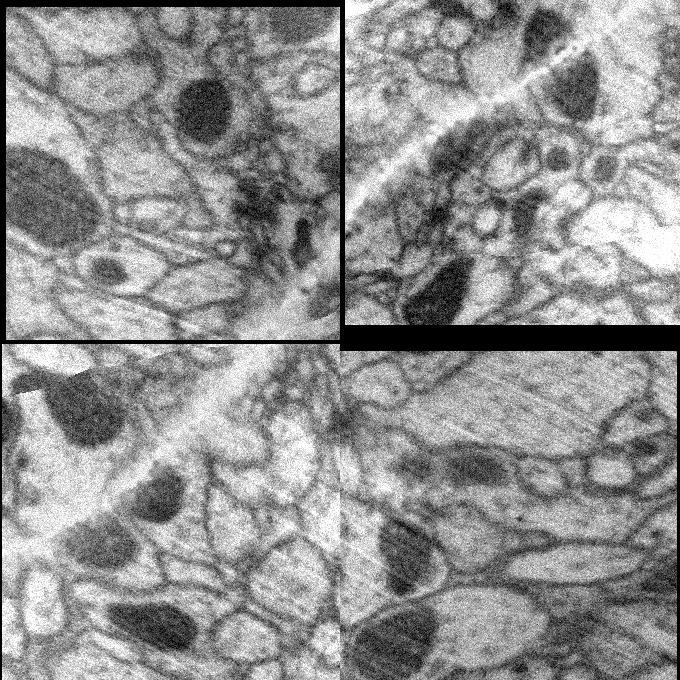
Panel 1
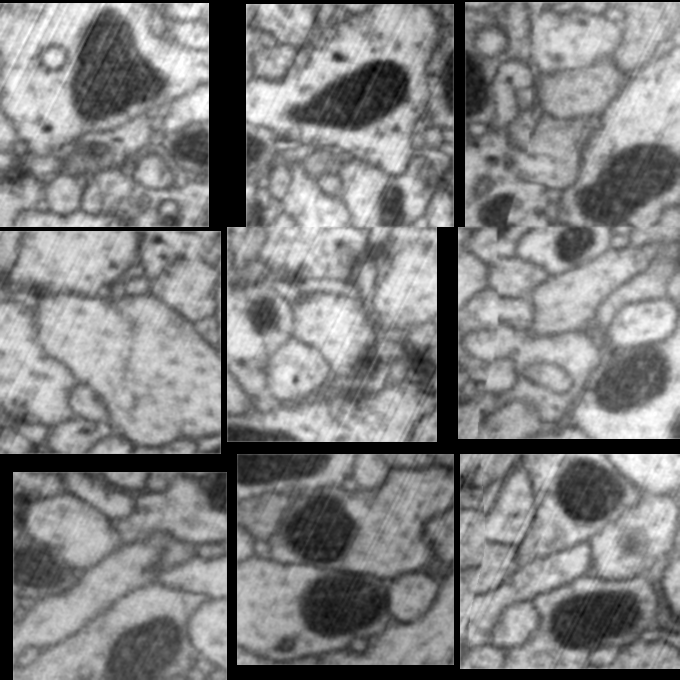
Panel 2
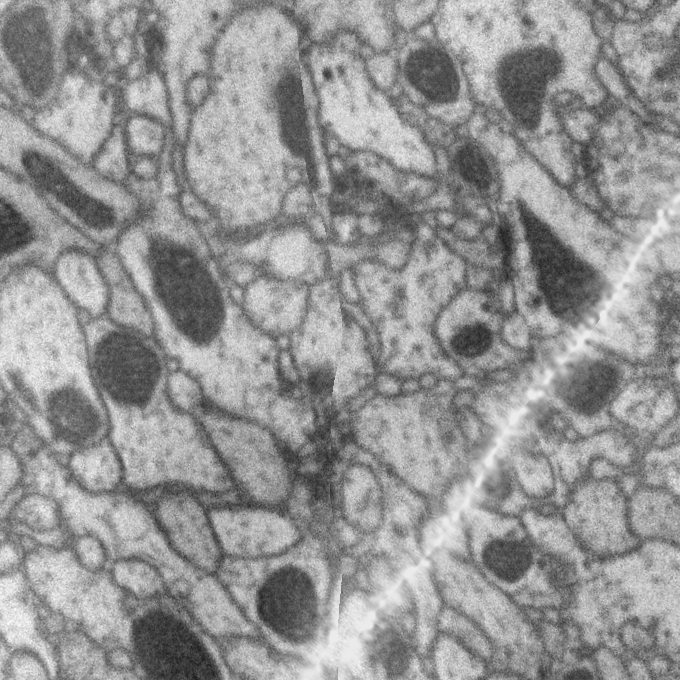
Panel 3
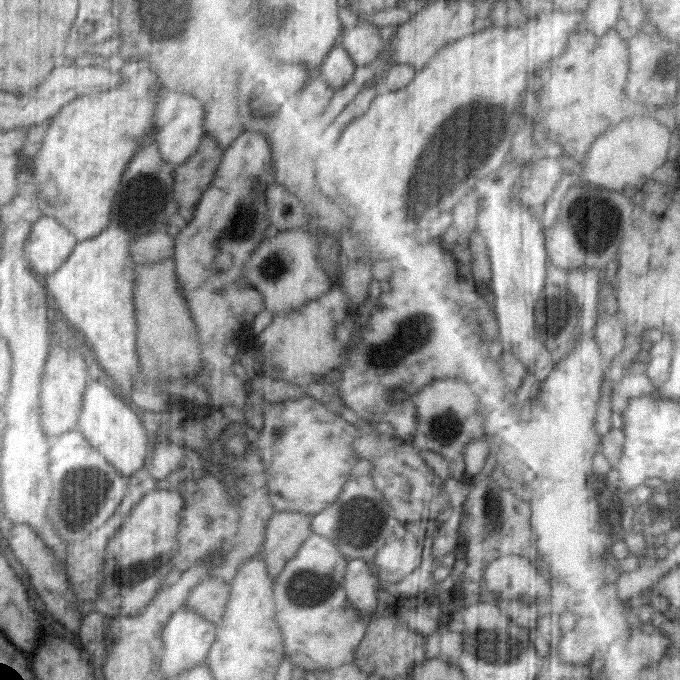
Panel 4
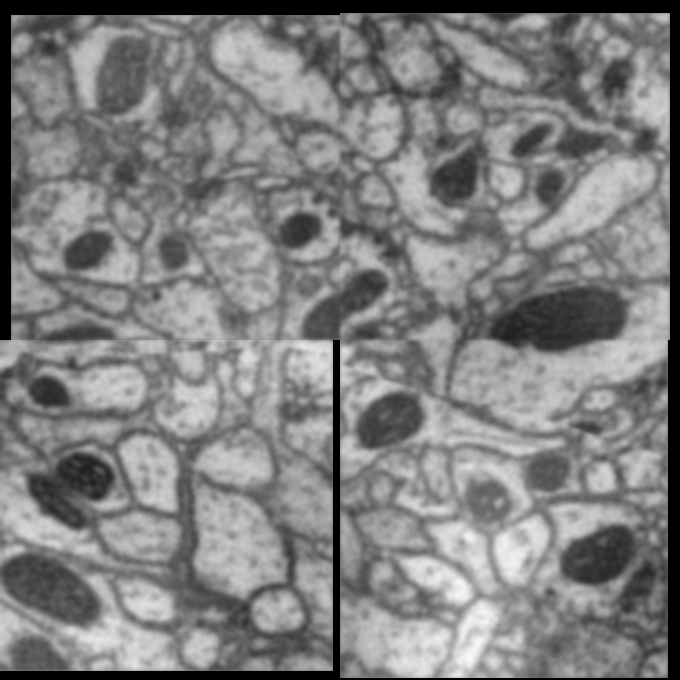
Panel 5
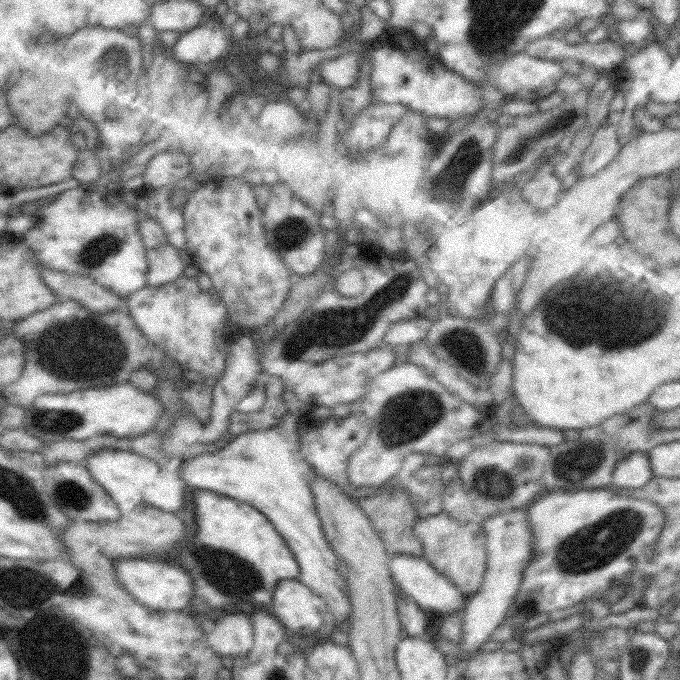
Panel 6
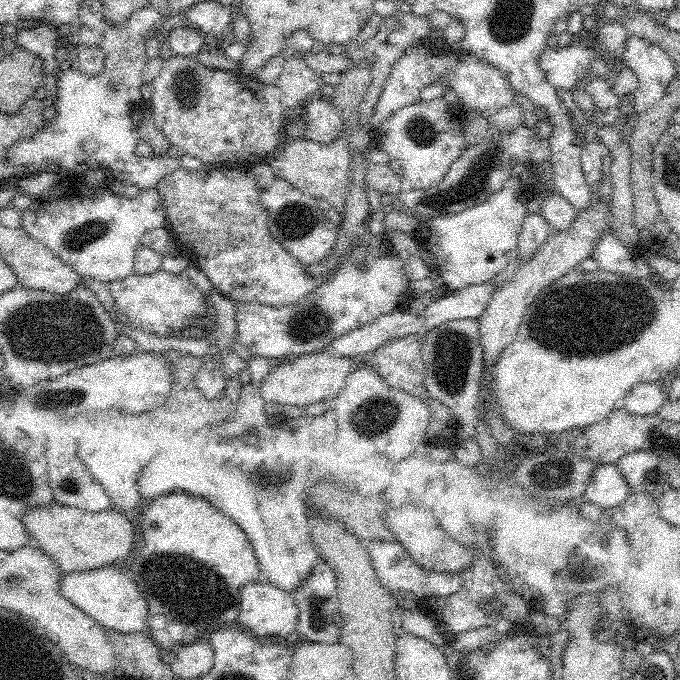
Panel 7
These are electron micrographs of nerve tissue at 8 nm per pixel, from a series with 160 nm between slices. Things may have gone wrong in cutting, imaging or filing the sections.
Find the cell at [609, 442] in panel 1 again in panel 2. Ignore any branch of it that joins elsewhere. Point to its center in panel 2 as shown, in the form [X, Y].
[85, 403]

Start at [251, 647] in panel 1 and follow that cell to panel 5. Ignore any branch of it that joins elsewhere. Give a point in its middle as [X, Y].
[148, 602]

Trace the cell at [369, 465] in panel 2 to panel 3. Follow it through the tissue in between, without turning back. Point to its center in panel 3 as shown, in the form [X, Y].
[184, 392]

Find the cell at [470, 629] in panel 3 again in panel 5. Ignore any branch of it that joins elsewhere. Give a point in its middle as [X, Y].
[15, 334]

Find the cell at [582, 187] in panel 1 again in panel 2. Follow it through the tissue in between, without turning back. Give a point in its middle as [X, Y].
[179, 264]

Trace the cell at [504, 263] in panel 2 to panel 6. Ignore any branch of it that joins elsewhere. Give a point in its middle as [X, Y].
[70, 286]

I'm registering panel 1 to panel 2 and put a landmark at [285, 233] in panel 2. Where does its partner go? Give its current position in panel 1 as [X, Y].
[377, 253]

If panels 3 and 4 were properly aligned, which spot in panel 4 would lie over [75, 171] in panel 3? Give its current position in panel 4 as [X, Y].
[275, 51]

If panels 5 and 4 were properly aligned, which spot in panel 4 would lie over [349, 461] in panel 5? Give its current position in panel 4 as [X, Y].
[226, 272]

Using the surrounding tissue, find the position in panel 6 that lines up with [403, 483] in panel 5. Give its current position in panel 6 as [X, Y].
[423, 482]

